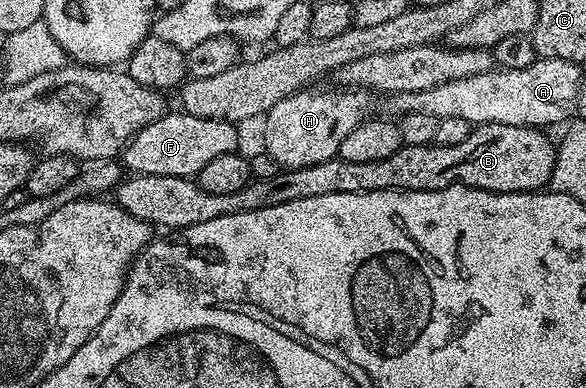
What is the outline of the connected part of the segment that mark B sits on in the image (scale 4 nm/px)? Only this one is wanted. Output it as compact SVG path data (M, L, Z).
M480 124L469 133L466 140L462 140L462 144L450 144L449 146L438 146L429 144L426 146L401 146L398 152L394 152L394 156L390 156L386 160L369 160L366 164L354 164L347 162L340 157L334 157L326 160L322 164L310 164L310 168L294 168L293 170L281 169L278 176L266 176L265 178L252 178L242 188L238 188L238 192L206 192L201 188L199 181L192 178L179 178L178 176L158 176L157 174L138 174L127 177L121 181L120 185L114 191L114 201L116 205L122 207L126 212L130 212L130 216L138 216L138 220L151 224L153 227L169 226L172 232L184 232L191 228L194 224L206 224L206 220L218 220L218 216L234 216L238 212L258 212L262 208L274 208L278 204L290 204L290 200L310 200L310 196L326 196L327 194L341 194L342 192L354 192L355 194L365 194L366 192L378 192L379 190L441 190L447 186L473 186L479 190L493 190L499 194L526 194L529 192L540 192L551 183L552 173L556 167L556 151L558 149L555 141L551 142L547 138L543 129L534 126L515 126L514 124Z

